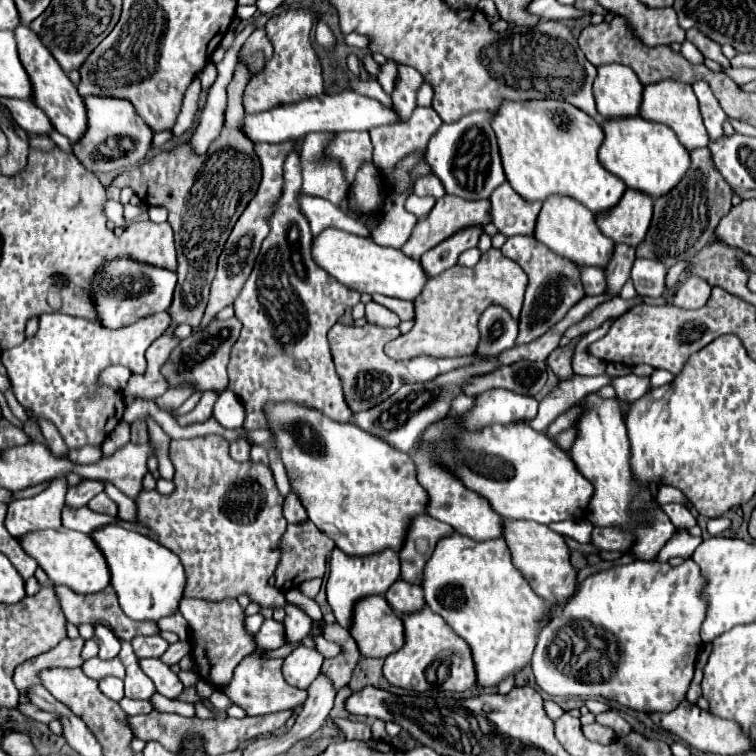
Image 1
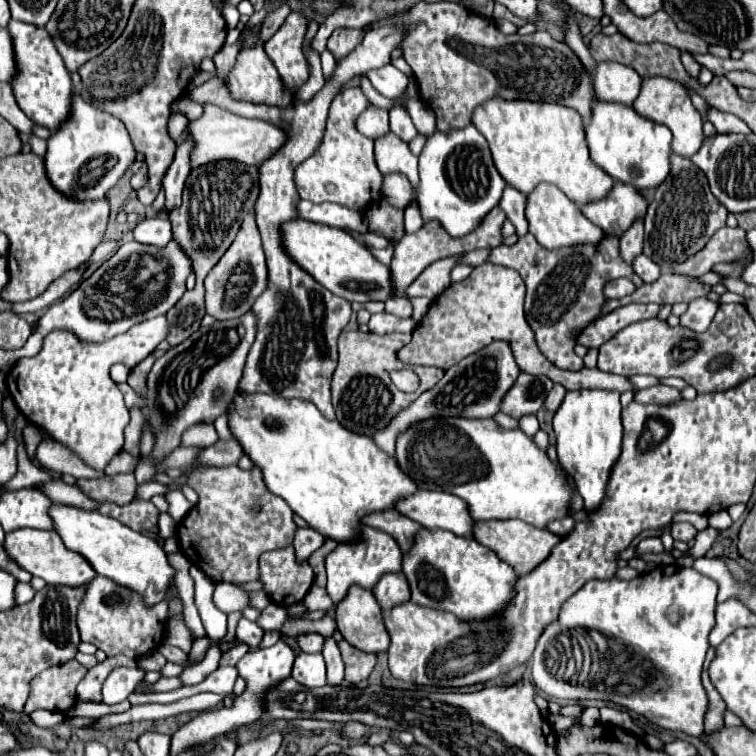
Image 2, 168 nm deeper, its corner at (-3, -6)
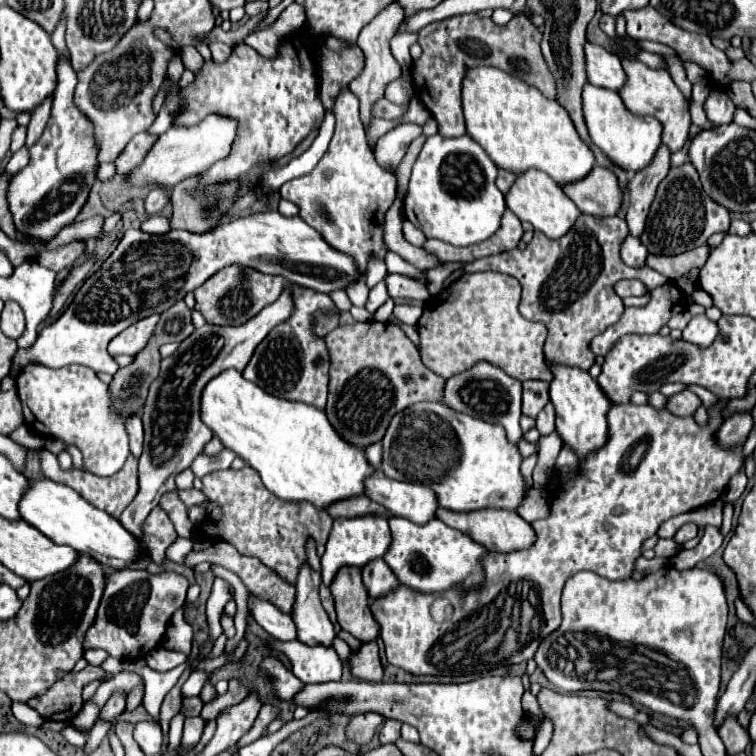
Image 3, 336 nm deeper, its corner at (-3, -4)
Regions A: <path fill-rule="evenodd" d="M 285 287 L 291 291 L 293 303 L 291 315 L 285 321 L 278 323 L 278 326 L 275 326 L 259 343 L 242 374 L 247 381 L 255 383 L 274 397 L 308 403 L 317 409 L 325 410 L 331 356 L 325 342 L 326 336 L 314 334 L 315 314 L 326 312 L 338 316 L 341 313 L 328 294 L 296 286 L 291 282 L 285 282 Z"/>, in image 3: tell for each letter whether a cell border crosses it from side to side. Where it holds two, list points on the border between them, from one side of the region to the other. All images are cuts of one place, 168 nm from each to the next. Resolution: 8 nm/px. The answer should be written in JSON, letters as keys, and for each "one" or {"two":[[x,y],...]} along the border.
{"A":"one"}

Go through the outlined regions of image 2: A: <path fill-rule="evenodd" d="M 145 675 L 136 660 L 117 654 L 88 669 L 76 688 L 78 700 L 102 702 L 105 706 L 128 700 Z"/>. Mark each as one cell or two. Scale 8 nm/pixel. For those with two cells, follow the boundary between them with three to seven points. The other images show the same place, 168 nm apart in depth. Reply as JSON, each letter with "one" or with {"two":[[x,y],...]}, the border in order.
{"A":{"two":[[137,667],[116,667],[104,680],[101,688],[102,701]]}}

